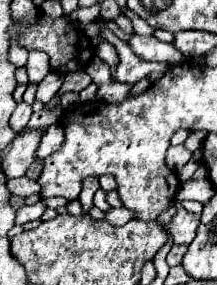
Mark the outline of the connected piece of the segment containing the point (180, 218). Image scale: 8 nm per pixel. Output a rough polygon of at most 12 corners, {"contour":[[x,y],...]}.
{"contour":[[177,205],[169,223],[173,243],[195,239],[199,215]]}

